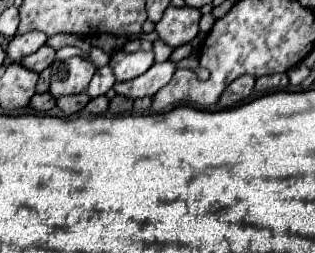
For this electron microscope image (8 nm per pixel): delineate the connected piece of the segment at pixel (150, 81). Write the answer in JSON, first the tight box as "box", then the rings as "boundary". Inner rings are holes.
{"box":[113,61,175,99],"boundary":[[[163,61],[163,63],[153,63],[149,71],[143,75],[125,81],[125,83],[115,83],[113,89],[119,95],[125,95],[129,99],[139,99],[139,97],[153,97],[165,83],[171,81],[175,73],[175,63],[173,61]]]}

